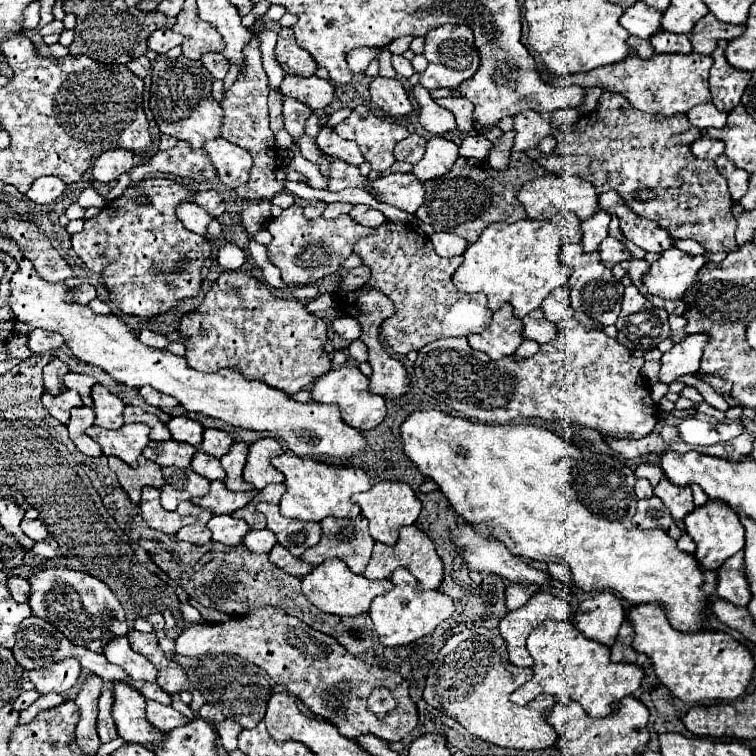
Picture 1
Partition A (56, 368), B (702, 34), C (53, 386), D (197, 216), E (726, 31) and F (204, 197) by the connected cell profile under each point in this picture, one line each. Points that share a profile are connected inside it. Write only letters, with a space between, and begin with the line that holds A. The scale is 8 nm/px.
A C
B E
D
F

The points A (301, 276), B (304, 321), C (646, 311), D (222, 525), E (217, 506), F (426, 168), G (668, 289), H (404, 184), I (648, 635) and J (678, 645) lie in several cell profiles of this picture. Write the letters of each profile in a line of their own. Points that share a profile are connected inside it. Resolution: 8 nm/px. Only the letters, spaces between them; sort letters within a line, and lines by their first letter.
A
B
C
D
E
F
G
H
I J

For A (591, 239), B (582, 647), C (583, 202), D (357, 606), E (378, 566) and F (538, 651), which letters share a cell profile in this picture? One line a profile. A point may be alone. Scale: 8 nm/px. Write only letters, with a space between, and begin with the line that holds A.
A
B F
C
D
E

